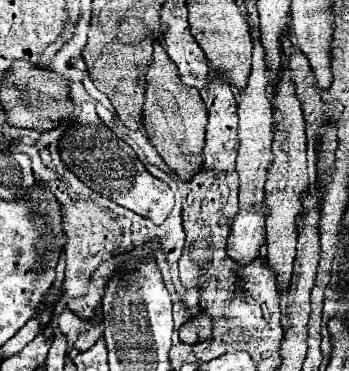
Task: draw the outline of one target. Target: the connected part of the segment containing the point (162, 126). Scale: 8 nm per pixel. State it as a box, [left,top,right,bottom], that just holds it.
[144,42,208,182]

